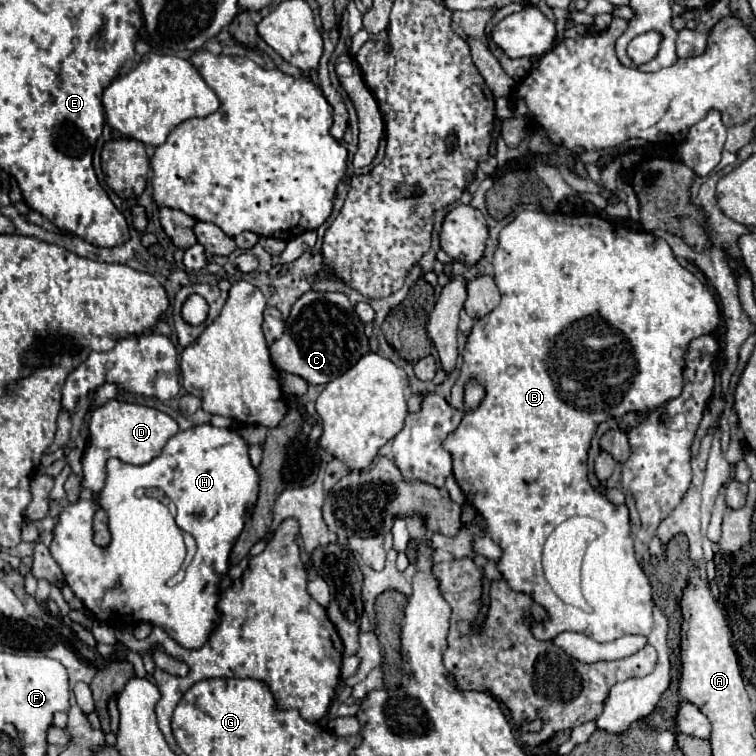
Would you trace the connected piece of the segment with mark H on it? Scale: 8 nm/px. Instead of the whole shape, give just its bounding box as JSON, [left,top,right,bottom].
[50,424,258,648]

